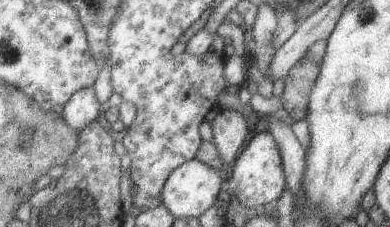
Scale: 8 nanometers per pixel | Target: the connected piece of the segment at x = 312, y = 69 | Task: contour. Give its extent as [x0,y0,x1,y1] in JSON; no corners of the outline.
[280,57,319,121]

